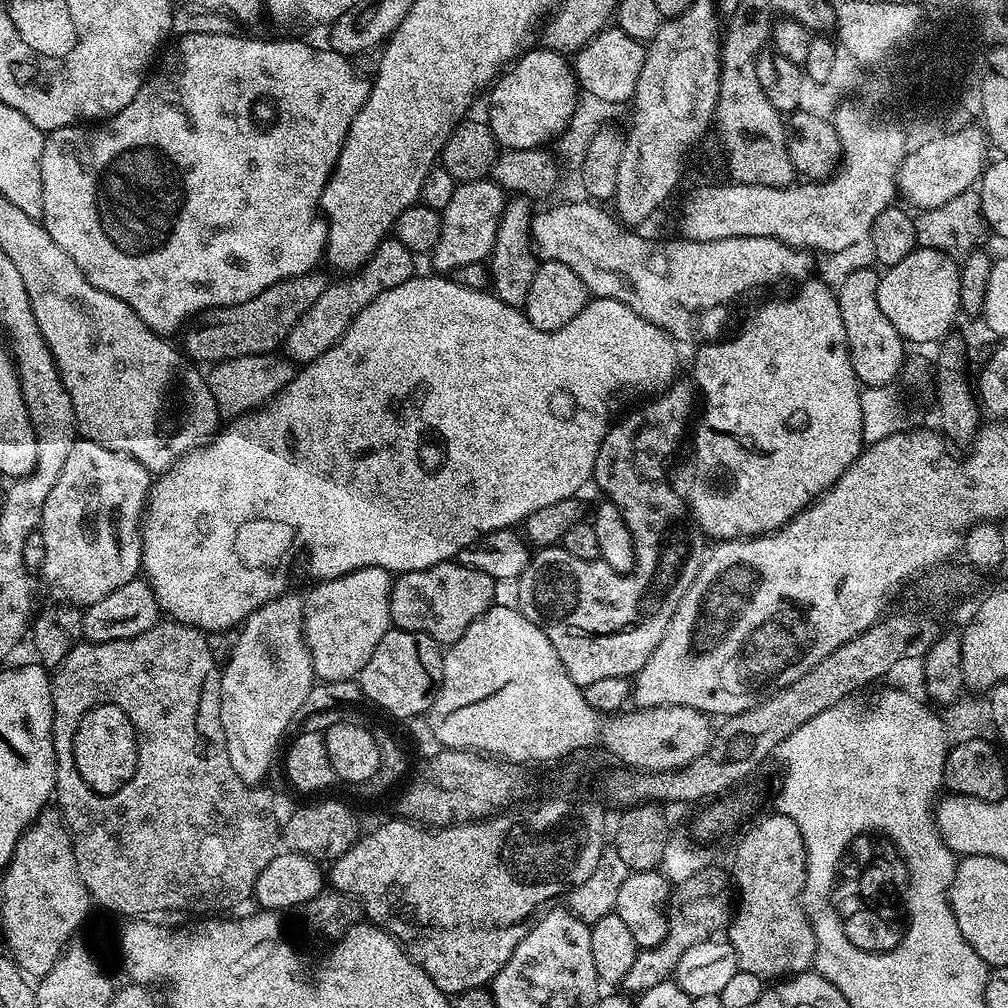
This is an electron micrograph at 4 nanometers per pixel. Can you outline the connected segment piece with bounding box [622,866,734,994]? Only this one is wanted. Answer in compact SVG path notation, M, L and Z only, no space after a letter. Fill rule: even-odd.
M715 866L706 867L669 895L666 938L662 938L658 946L637 951L634 963L622 981L625 993L639 994L658 986L658 982L673 979L682 954L686 954L690 946L698 946L698 942L713 939L727 929L734 911L734 888L729 873L725 869L724 872Z

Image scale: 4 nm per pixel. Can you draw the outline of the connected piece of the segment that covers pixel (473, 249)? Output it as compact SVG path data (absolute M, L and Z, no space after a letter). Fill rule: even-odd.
M465 180L457 183L454 198L450 198L450 206L443 210L442 234L436 247L430 253L430 259L437 273L452 274L456 269L471 264L487 261L492 254L496 242L496 232L500 221L504 219L506 192L495 180Z

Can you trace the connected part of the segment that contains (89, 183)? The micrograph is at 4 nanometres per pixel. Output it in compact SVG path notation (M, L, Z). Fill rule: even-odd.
M231 31L183 33L179 37L180 41L172 49L169 47L159 57L154 71L144 81L144 85L138 90L138 94L134 98L134 102L130 102L130 106L126 106L117 116L110 116L107 120L93 123L91 126L59 128L58 130L49 132L45 135L44 145L42 146L42 162L40 163L40 173L42 174L42 210L44 211L42 223L45 230L50 234L50 238L54 238L54 242L58 242L58 246L62 246L62 250L66 250L66 254L70 254L70 258L74 258L74 262L78 262L82 274L86 274L88 281L94 286L98 286L98 290L106 290L106 294L114 294L114 298L122 298L122 302L126 302L126 306L130 306L134 310L134 314L138 314L138 318L142 318L142 322L146 322L146 326L150 326L150 330L160 333L165 338L171 337L171 332L178 331L177 333L179 333L189 321L199 316L201 312L206 311L207 308L221 308L222 306L234 306L238 302L250 302L250 298L262 294L262 290L274 286L279 280L301 276L313 271L319 265L316 263L322 260L328 247L328 222L320 211L320 199L324 193L326 182L332 177L332 172L336 168L340 151L344 145L344 139L348 137L348 127L352 125L354 118L358 114L358 110L363 106L368 97L369 81L356 71L353 61L347 56L339 56L339 54L333 52L327 46L315 48L314 45L303 44L300 40L251 40L248 36L232 35ZM267 100L271 101L274 105L274 119L271 124L261 126L253 117L252 107Z

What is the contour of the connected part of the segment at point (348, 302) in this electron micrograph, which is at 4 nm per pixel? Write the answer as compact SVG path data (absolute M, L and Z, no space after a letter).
M386 238L380 243L380 249L370 257L363 269L349 275L344 280L333 279L326 290L322 290L318 302L298 318L294 330L290 330L288 339L284 341L282 348L289 360L303 366L314 358L326 354L330 346L334 346L344 337L344 331L352 325L352 320L361 310L378 294L386 294L386 290L394 290L394 286L402 286L402 282L410 282L417 275L417 253L407 248L400 240Z

